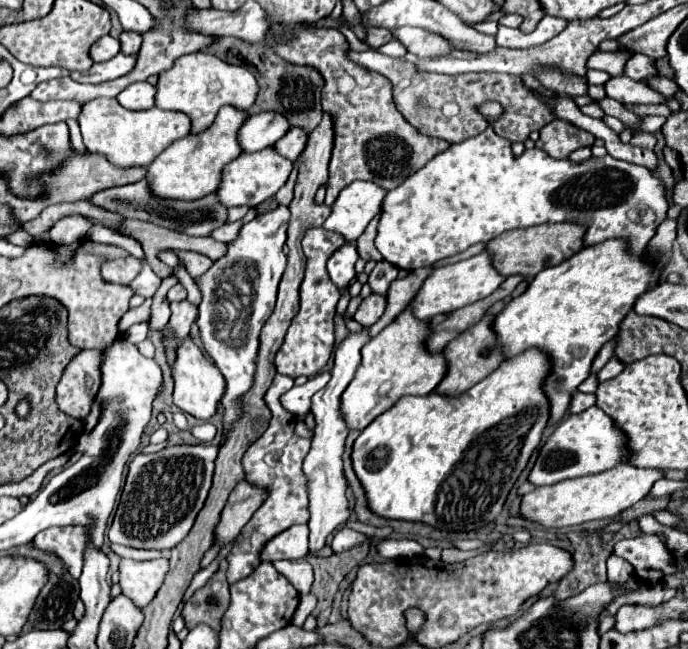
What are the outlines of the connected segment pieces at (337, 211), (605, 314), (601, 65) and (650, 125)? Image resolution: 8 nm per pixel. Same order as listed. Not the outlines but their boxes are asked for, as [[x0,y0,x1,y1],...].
[[323,181,387,241],[493,239,657,427],[587,51,631,77],[639,117,665,133]]

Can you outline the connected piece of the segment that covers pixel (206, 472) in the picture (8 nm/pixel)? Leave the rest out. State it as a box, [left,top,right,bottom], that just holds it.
[109,445,219,551]

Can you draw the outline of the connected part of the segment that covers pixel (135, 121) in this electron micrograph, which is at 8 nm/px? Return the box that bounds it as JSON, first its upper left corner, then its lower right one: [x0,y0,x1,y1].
[77,99,191,167]

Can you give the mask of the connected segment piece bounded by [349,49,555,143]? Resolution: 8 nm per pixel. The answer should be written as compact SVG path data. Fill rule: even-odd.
M349 49L349 59L373 69L393 83L393 99L403 117L423 135L445 139L447 143L461 143L475 137L487 129L487 117L479 113L479 107L487 101L497 101L503 105L501 117L493 123L495 133L515 141L525 141L531 131L539 131L543 125L555 119L551 109L543 105L531 91L523 85L517 75L491 75L493 83L487 83L487 73L463 73L463 75L439 75L417 71L411 63L403 59L393 59L375 51L353 51Z

